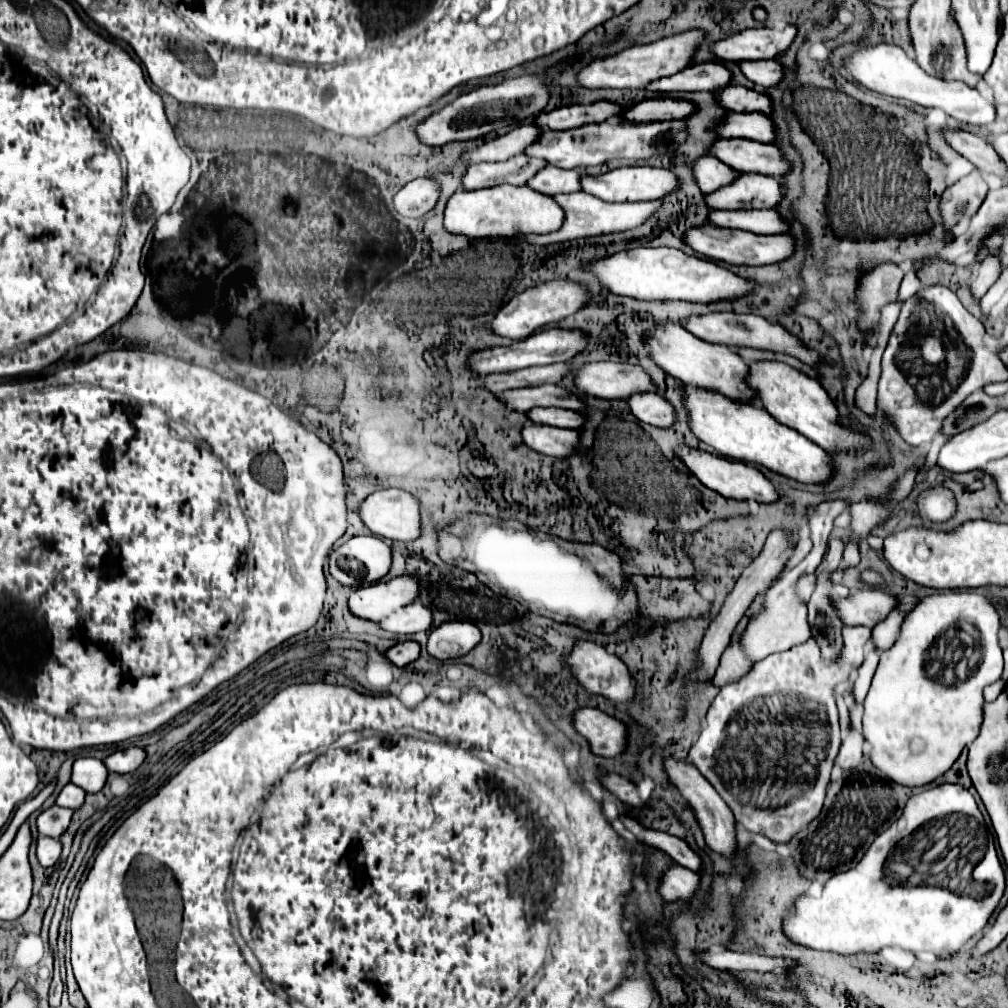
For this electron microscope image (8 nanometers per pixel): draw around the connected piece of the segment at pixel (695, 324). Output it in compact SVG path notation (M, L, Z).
M712 312L712 314L702 314L702 316L686 316L682 318L682 326L696 334L698 338L704 338L708 342L716 342L716 344L726 344L726 346L752 346L752 348L764 348L764 350L772 350L772 352L788 352L796 358L800 358L806 364L814 364L820 360L820 356L808 348L802 346L802 342L788 334L782 326L768 322L762 316L754 316L754 314L732 314L732 312Z

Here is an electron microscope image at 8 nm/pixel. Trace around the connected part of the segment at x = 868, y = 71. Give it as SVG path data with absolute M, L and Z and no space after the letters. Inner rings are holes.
M858 44L858 48L850 54L850 58L844 62L848 74L854 82L862 84L864 88L878 92L882 96L908 100L912 104L918 104L922 108L940 108L948 116L952 116L958 122L970 124L970 126L986 126L996 120L996 106L992 100L984 98L976 88L956 82L956 80L942 80L934 78L920 70L920 66L904 54L902 48L896 44Z

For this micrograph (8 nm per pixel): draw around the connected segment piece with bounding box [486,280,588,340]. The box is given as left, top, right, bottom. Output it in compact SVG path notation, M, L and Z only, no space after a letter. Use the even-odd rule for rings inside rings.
M552 280L534 288L524 290L522 294L514 296L496 316L494 320L486 326L486 332L508 338L508 340L522 340L528 338L536 328L544 326L544 324L552 324L558 322L570 314L574 314L574 310L582 308L584 302L588 298L588 290L586 286L580 286L576 282L570 280Z

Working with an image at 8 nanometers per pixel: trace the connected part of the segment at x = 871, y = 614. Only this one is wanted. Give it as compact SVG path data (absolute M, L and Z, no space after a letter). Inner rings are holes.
M856 590L846 598L830 598L830 604L846 626L862 624L872 628L894 608L894 598L882 592Z

